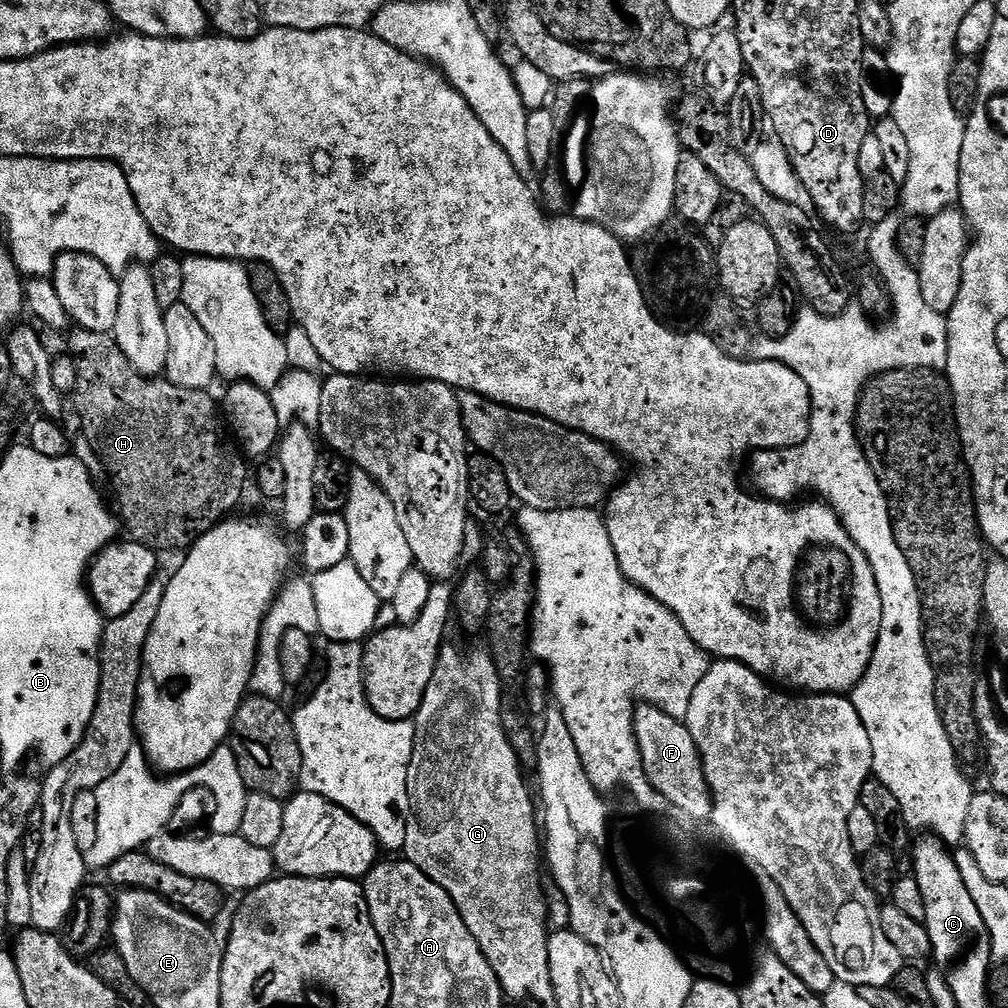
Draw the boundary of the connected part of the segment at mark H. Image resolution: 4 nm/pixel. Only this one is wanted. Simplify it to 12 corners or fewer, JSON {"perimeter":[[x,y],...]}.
{"perimeter":[[73,327],[83,439],[158,554],[235,513],[218,400]]}

